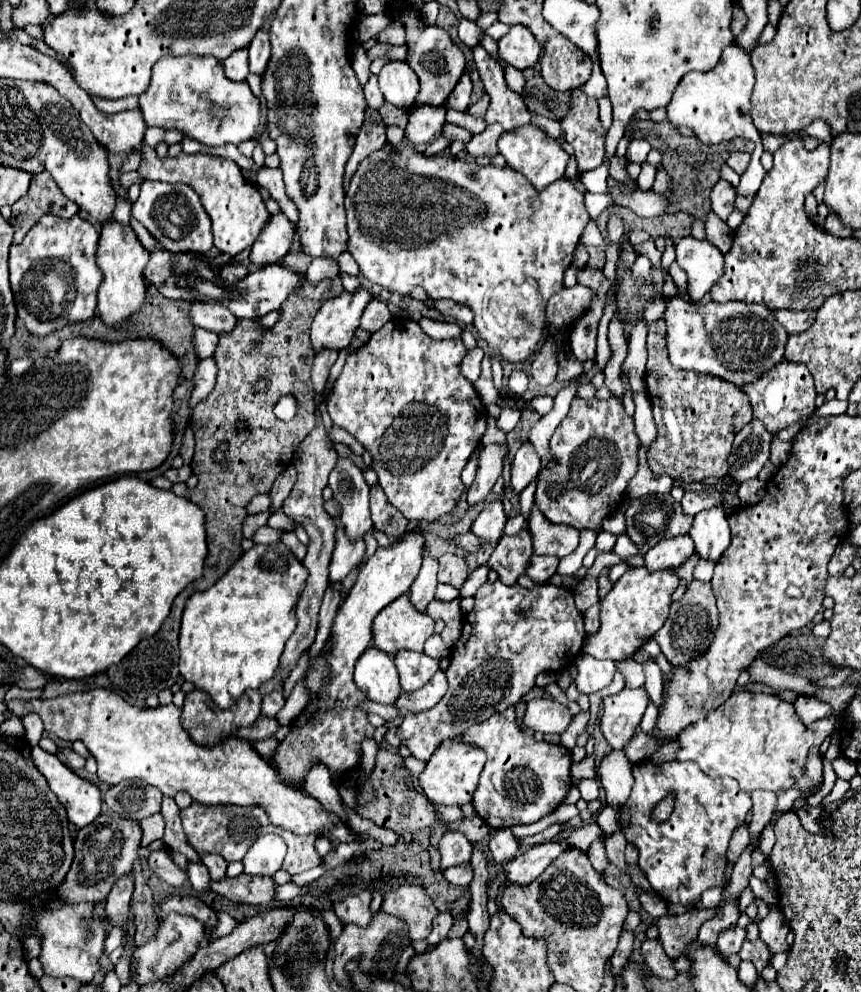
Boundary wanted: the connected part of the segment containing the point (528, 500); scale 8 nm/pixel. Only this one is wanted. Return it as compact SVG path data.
M537 479L525 487L525 491L521 491L519 495L519 503L521 503L521 513L525 517L525 521L529 521L529 515L531 515L531 509L533 509L533 495L535 495L535 485L537 485Z

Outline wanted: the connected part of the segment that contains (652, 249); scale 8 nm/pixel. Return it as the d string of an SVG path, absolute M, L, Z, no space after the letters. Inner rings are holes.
M649 239L649 241L641 243L641 245L635 245L635 247L627 241L627 249L631 249L631 251L633 251L633 253L637 253L637 255L641 255L641 253L643 253L643 255L647 255L655 267L661 267L661 253L657 251L657 247L655 247L655 241L653 241L653 239Z

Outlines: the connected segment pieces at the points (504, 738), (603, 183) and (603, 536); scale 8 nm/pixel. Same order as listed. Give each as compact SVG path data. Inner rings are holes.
M515 707L491 715L485 723L469 727L463 739L479 745L487 753L487 763L481 771L479 787L473 795L473 807L481 819L493 829L535 823L553 813L571 789L571 753L563 745L535 741L531 733L515 721Z
M607 161L601 167L583 173L581 183L585 185L589 193L605 193L607 191Z
M603 531L603 533L599 533L599 535L597 535L597 543L595 543L595 549L597 549L599 553L603 553L603 551L607 553L607 551L611 551L611 549L613 549L615 541L617 541L617 535Z

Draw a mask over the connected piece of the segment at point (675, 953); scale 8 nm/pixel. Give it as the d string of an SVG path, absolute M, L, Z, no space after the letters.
M699 907L685 915L661 917L657 921L657 929L659 929L659 939L661 939L667 955L673 959L683 957L685 951L689 949L689 945L693 941L697 941L701 923L705 923L707 919L713 919L715 913L717 913L717 907L711 907L711 909Z

